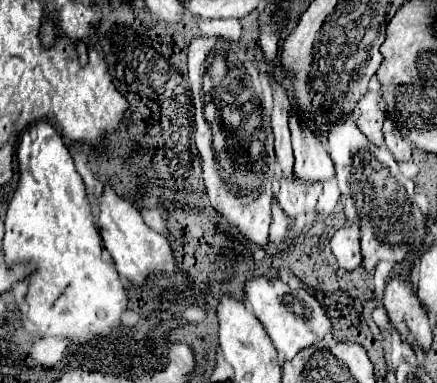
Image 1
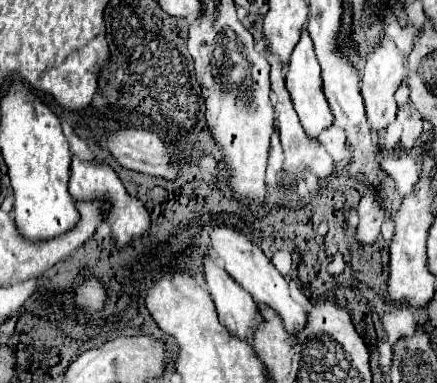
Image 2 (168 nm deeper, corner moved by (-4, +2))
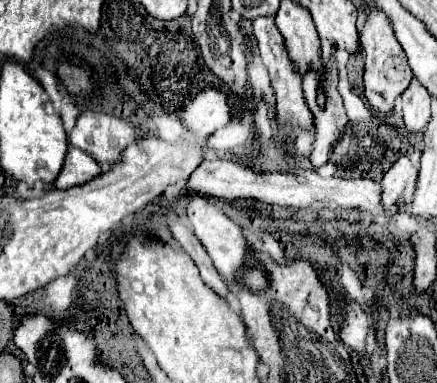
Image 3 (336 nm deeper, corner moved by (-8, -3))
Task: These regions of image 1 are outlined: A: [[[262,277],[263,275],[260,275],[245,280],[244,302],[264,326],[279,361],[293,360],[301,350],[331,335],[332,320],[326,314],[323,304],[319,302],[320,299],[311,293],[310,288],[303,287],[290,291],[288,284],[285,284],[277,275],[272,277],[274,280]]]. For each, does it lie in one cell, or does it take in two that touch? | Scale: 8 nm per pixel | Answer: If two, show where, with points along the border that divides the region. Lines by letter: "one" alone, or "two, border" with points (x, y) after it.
A: one

